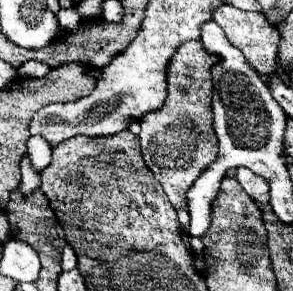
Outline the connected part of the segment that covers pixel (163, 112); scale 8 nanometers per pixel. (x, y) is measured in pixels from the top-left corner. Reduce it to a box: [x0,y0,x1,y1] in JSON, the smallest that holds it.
[140,41,218,207]

